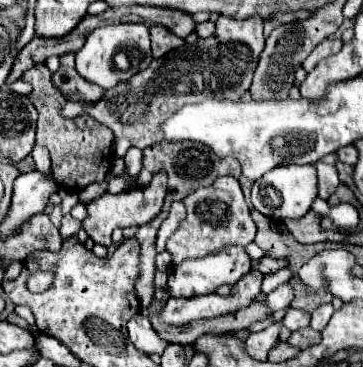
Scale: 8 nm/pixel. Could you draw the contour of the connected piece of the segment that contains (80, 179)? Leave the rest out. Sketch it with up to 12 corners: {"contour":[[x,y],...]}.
{"contour":[[46,65],[26,71],[60,187],[80,191],[110,171],[114,133],[94,117],[64,119]]}

